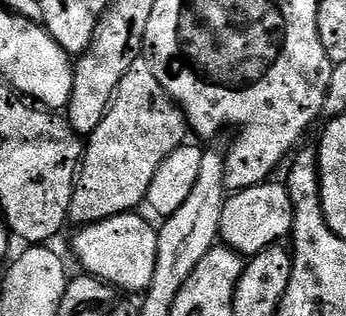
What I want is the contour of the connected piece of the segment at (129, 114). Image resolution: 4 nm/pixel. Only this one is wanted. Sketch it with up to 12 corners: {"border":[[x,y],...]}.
{"border":[[132,62],[85,141],[69,223],[135,211],[187,143],[186,117]]}

